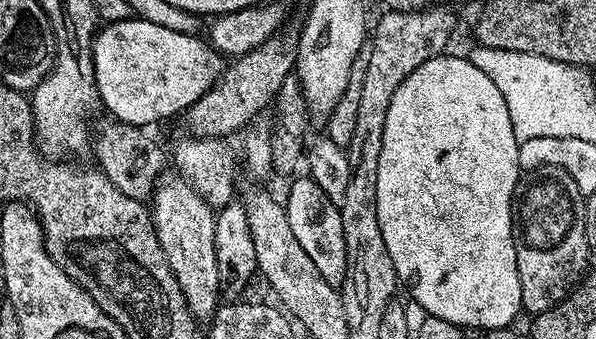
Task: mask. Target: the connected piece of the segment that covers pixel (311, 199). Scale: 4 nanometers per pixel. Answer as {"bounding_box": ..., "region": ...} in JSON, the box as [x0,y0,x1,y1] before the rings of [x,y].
{"bounding_box":[286,176,348,288],"region":[[[310,176],[299,178],[297,177],[295,179],[297,182],[289,188],[288,202],[286,201],[290,228],[298,244],[302,244],[306,256],[314,260],[314,268],[322,272],[322,280],[326,280],[326,284],[339,288],[344,285],[348,267],[346,236],[342,236],[342,216],[339,205],[331,202],[326,192],[322,192],[322,188],[318,188],[318,184]]]}

